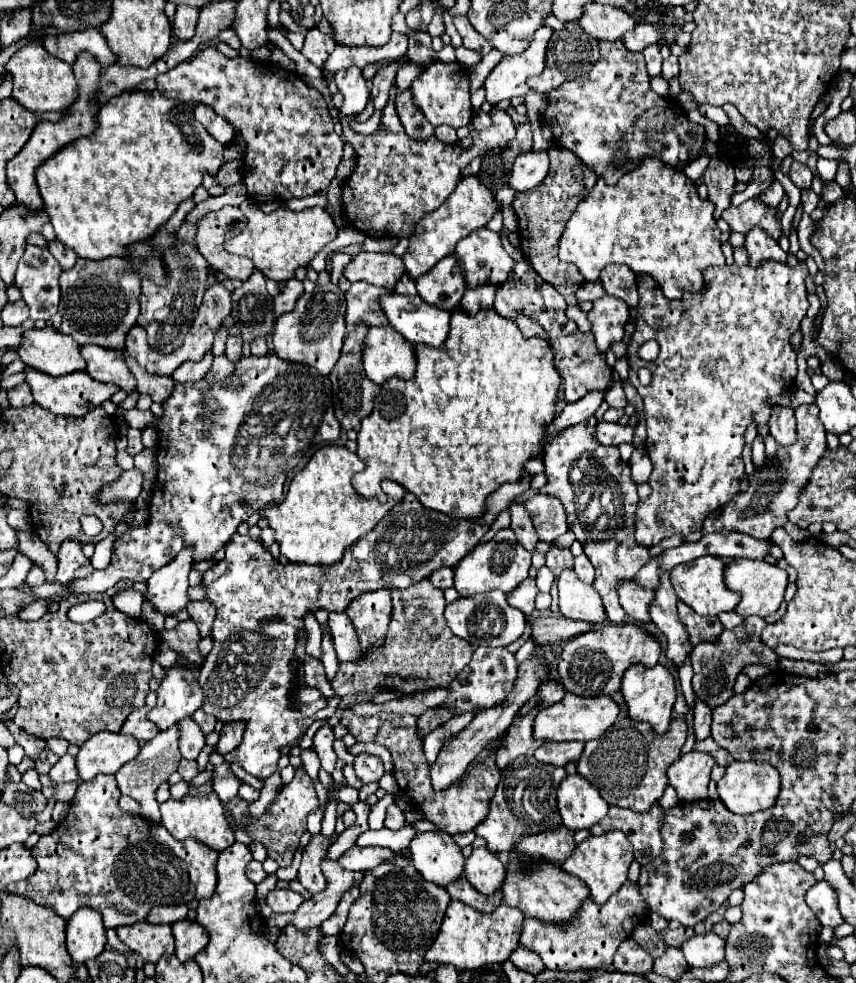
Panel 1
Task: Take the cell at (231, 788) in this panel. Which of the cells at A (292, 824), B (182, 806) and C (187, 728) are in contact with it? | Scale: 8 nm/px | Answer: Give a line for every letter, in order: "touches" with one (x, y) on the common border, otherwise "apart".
A: touches (229, 798)
B: touches (218, 797)
C: apart

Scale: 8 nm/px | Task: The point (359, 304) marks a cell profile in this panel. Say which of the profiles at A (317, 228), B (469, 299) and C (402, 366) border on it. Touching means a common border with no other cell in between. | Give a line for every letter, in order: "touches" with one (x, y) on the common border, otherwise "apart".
A: apart
B: apart
C: touches (379, 325)

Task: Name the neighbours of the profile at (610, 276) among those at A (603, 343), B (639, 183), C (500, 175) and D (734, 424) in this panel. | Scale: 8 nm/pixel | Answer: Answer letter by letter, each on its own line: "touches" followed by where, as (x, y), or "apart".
A: touches (619, 299)
B: touches (617, 263)
C: apart
D: touches (637, 293)

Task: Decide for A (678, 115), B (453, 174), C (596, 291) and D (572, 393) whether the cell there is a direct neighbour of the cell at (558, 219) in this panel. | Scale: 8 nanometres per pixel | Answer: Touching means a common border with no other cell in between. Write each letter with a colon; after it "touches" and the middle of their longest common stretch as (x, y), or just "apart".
A: touches (578, 158)
B: apart
C: touches (579, 287)
D: touches (543, 278)

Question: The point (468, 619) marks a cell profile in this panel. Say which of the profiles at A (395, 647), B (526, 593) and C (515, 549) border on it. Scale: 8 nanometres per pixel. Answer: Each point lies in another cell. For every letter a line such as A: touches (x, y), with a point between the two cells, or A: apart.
A: touches (453, 632)
B: touches (515, 606)
C: touches (484, 594)

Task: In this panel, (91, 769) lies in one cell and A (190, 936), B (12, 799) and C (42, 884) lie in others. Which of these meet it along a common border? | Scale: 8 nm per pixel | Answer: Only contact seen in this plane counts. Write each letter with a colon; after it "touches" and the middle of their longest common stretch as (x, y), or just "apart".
A: apart
B: apart
C: touches (96, 775)

